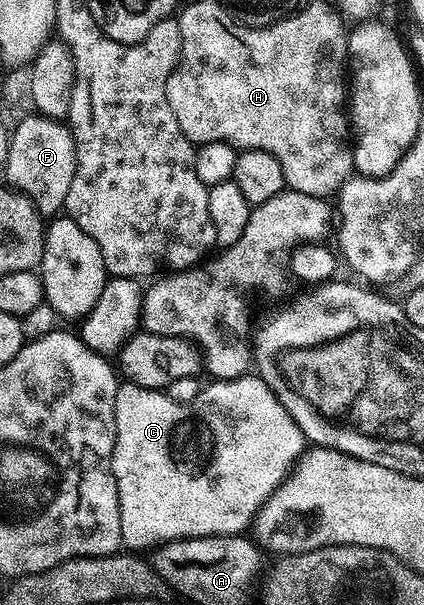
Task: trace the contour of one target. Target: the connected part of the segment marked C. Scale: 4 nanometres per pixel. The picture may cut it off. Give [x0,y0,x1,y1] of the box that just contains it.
[112,376,307,552]

